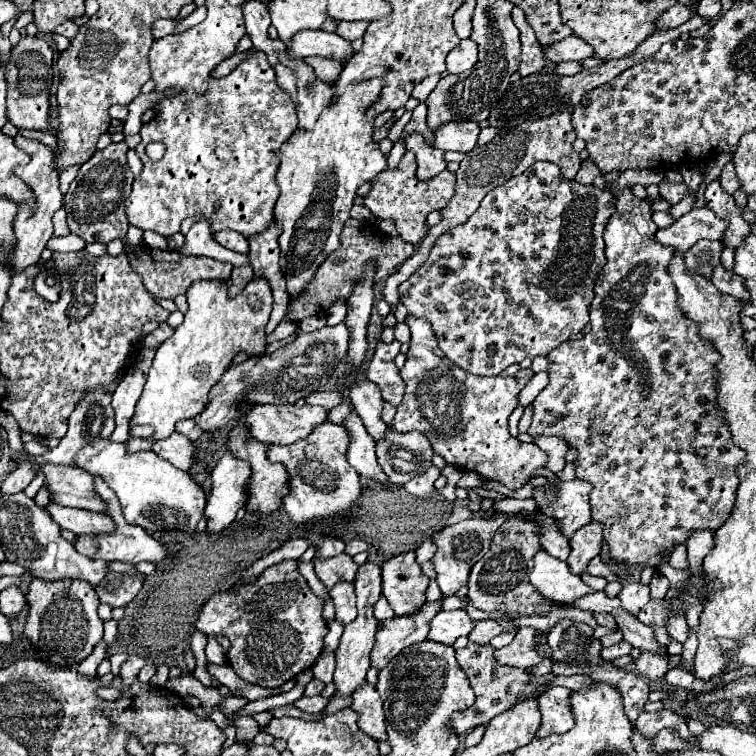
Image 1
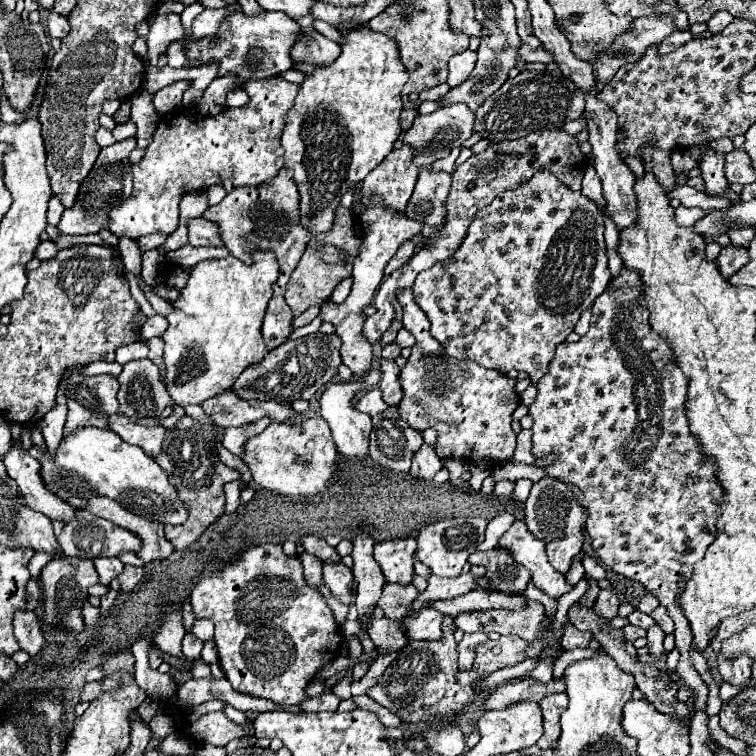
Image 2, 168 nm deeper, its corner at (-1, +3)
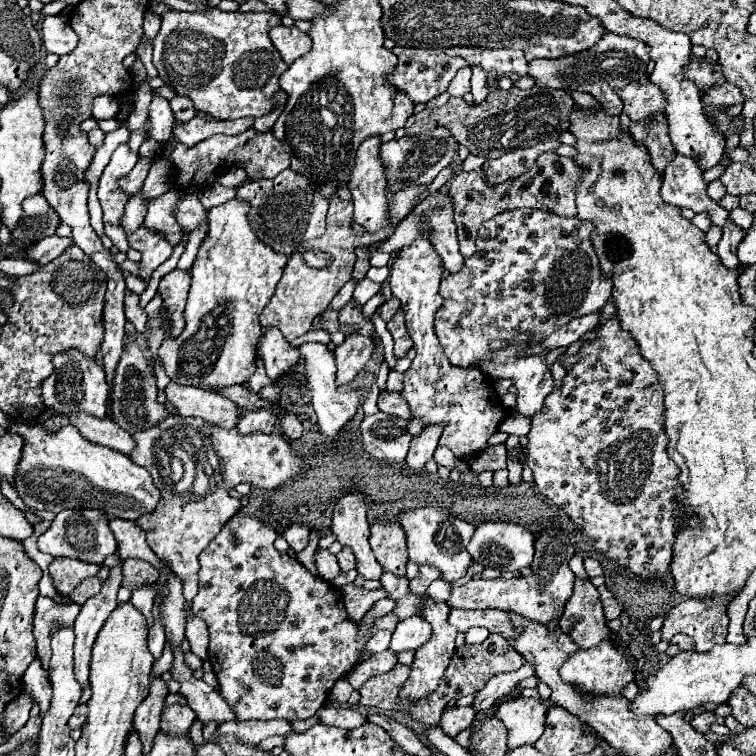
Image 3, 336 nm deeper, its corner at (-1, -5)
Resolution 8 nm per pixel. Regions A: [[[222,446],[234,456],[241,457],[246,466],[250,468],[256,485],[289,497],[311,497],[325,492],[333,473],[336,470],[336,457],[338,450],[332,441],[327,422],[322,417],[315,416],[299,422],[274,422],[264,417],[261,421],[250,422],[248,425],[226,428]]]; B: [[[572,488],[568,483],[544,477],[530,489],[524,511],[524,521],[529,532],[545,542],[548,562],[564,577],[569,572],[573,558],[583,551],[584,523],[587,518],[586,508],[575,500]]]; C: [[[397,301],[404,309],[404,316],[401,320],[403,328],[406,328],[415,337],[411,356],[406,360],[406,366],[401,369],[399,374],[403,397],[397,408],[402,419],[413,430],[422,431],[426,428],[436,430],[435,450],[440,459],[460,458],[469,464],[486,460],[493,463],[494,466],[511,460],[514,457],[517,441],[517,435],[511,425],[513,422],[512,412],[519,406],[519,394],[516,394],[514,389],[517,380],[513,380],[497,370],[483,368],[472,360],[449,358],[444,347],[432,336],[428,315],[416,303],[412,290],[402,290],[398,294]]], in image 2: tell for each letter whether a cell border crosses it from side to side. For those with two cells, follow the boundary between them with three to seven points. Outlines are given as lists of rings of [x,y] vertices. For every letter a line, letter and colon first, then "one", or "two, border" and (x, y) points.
A: two, border (273, 421), (242, 447), (241, 456)
B: one
C: one

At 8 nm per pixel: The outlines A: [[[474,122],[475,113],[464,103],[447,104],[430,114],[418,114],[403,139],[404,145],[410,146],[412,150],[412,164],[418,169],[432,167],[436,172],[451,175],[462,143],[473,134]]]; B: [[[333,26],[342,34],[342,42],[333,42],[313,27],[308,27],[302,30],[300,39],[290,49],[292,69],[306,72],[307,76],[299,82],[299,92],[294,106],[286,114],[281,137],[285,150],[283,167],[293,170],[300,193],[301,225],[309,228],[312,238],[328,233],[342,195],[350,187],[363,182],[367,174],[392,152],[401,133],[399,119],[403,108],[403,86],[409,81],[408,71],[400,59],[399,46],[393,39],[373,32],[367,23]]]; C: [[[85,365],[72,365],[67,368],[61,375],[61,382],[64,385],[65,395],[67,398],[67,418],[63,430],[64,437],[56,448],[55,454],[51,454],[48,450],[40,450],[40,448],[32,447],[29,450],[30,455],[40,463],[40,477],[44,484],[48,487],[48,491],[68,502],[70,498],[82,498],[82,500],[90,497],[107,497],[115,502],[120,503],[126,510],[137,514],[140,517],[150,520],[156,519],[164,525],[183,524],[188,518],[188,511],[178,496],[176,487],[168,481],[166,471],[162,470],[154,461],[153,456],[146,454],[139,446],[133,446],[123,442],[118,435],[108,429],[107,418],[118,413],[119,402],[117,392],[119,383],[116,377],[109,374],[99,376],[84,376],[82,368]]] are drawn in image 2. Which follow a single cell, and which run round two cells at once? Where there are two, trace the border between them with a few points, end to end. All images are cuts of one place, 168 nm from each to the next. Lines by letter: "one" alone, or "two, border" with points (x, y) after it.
A: two, border (459, 148), (453, 147), (431, 166)
B: two, border (336, 44), (339, 46), (339, 53), (329, 64), (318, 65), (302, 60), (292, 62)
C: two, border (107, 429), (97, 426), (81, 426), (65, 435)

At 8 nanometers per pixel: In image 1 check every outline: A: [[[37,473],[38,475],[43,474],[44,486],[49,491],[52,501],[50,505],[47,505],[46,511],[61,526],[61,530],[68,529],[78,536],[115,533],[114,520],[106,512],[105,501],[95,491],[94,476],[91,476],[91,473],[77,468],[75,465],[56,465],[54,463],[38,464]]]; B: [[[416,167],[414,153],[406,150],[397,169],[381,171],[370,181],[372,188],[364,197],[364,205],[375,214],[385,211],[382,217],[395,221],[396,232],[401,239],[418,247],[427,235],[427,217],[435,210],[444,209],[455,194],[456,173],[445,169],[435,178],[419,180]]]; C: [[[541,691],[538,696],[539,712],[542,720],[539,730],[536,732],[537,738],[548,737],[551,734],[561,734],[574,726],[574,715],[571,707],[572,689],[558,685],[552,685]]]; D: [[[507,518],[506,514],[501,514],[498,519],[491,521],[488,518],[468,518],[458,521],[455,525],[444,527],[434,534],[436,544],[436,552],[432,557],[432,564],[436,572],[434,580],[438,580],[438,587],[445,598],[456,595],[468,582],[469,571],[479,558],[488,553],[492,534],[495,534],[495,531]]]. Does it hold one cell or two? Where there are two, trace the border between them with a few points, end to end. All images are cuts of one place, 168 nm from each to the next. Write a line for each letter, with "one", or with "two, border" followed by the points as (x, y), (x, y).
A: two, border (52, 502), (54, 501), (65, 506), (86, 508), (91, 511), (105, 512)
B: one
C: one
D: one

